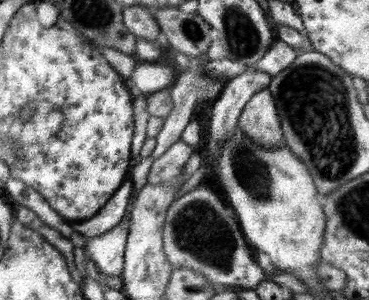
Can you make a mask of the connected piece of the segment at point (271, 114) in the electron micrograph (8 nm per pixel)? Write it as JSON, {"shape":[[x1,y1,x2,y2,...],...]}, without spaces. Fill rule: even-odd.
{"shape":[[268,88,258,91,244,106,237,127,258,146,266,150,280,148,284,132,276,102]]}

